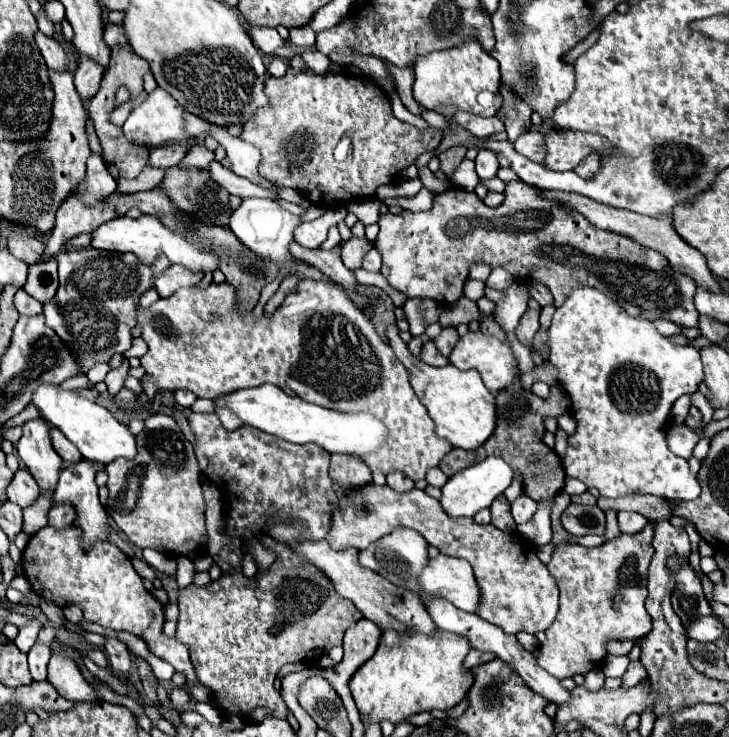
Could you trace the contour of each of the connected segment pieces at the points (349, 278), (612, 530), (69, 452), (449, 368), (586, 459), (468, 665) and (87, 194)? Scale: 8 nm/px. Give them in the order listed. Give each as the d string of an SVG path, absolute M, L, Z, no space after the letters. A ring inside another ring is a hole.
M295 241L289 245L289 251L293 251L295 259L307 261L309 265L315 265L317 269L321 269L325 275L329 275L335 283L343 285L343 287L355 287L357 281L353 277L353 273L343 265L341 261L341 249L344 241L339 247L331 249L331 251L319 251L319 249L305 249L301 245L297 245Z
M607 511L607 527L605 527L604 536L607 540L611 540L621 534L619 527L617 527L617 513L615 511Z
M51 427L51 441L53 441L53 447L61 455L63 461L67 461L67 463L79 463L83 459L83 455L79 453L79 449L65 435L61 435L61 431L55 429L55 427Z
M391 327L387 335L391 339L391 349L395 351L397 359L405 363L413 391L417 393L419 401L427 407L427 413L435 423L435 435L449 441L453 447L459 447L459 449L481 447L489 439L495 427L495 397L481 383L481 377L477 375L477 371L473 369L459 371L451 363L445 367L431 367L419 361L417 357L409 355L409 349L403 343L403 339L391 337L391 335L399 335L397 327Z
M593 287L575 289L569 299L553 315L549 327L549 361L559 371L559 383L571 399L571 411L577 429L567 437L567 451L563 457L565 475L595 487L603 497L623 497L631 493L657 495L667 501L691 501L699 495L699 483L689 471L683 457L671 453L667 445L669 411L677 397L695 393L703 381L703 365L699 351L689 345L673 345L659 335L651 321L631 317L613 299Z
M469 651L467 653L467 657L465 657L465 669L475 669L477 665L481 665L481 663L485 663L485 661L491 661L493 659L493 655L489 655L489 653L479 653L479 651Z
M91 155L87 161L87 175L83 183L79 183L77 191L83 193L85 203L95 205L107 195L111 195L117 189L117 181L109 175L103 159L99 155Z

